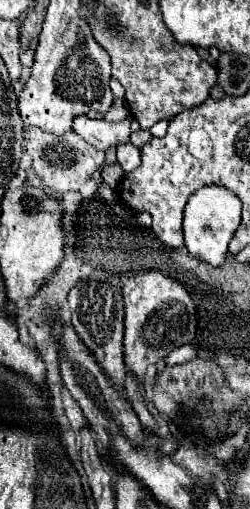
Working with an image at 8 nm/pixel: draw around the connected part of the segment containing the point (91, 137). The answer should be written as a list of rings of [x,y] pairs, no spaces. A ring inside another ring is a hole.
[[[76,116],[76,120],[72,122],[72,130],[80,134],[94,148],[106,152],[108,148],[114,148],[118,142],[122,144],[130,140],[130,134],[132,134],[130,124],[132,124],[132,118],[126,118],[118,124],[108,124],[108,122],[98,124],[98,120],[94,118]]]

